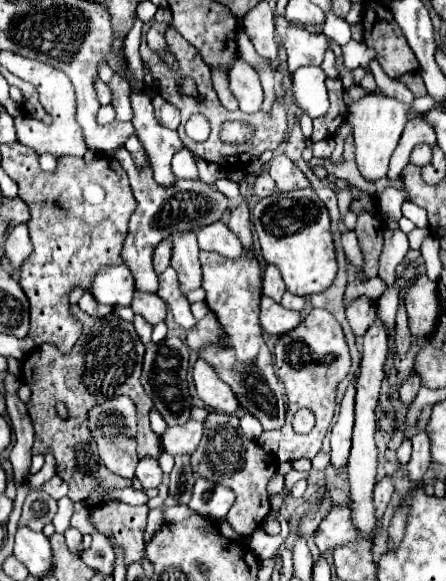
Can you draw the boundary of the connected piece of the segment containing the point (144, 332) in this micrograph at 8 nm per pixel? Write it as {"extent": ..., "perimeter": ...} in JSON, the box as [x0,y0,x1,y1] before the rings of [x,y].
{"extent":[134,318,152,346],"perimeter":[[[136,318],[136,320],[134,320],[134,328],[136,328],[136,332],[138,332],[140,340],[144,340],[144,344],[148,346],[148,344],[150,344],[150,334],[152,334],[152,326],[150,326],[150,324],[144,324],[144,320]]]}

